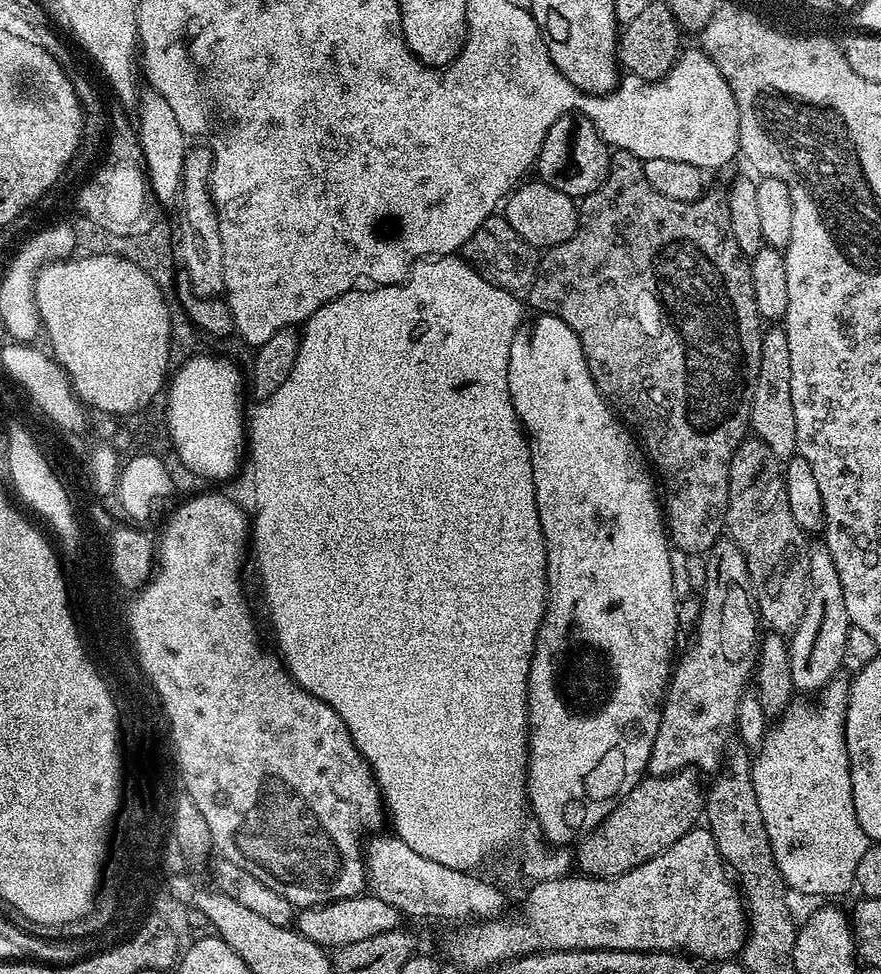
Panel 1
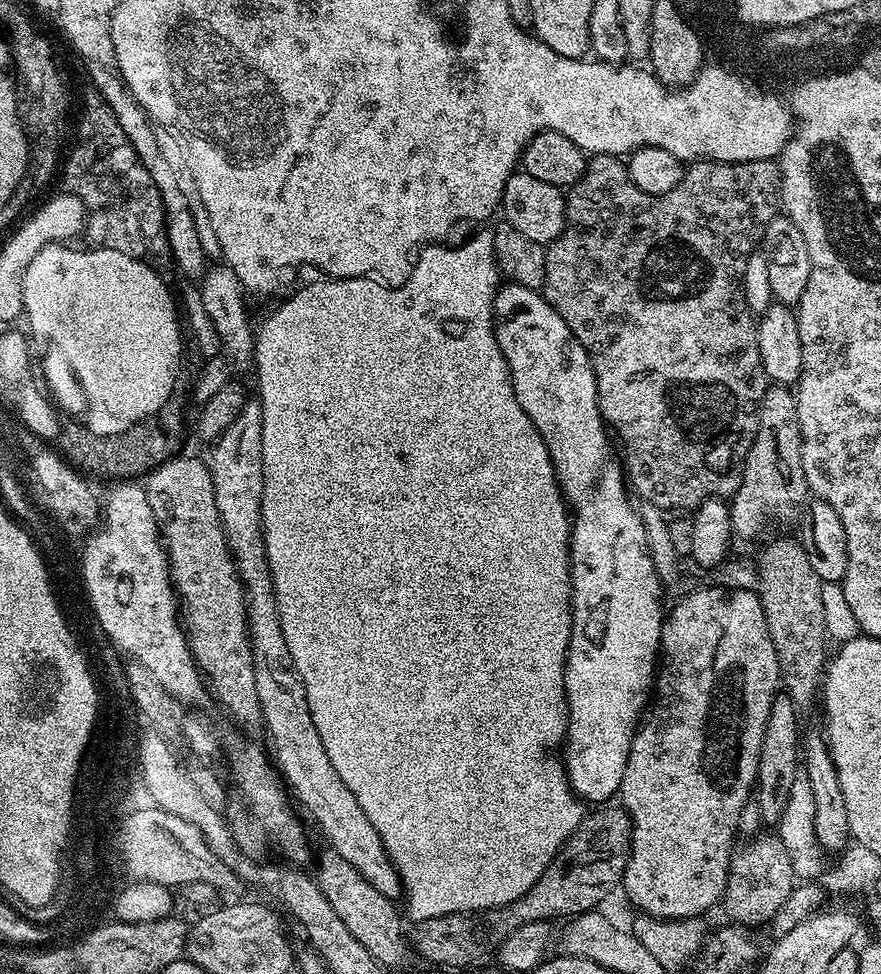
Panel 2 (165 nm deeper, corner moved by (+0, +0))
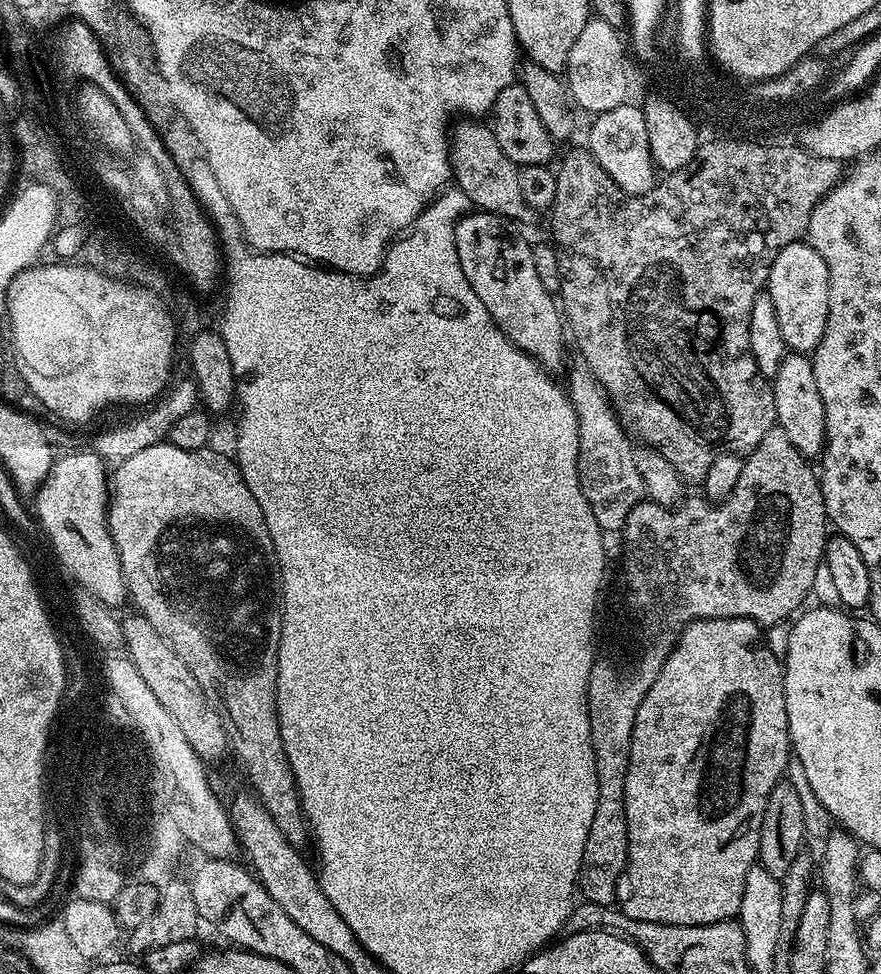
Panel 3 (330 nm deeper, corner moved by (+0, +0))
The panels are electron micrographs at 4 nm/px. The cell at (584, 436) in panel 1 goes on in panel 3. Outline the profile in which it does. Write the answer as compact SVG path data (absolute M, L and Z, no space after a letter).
M472 210L467 216L459 217L454 230L458 262L474 294L482 298L499 335L506 336L510 343L534 357L545 369L553 370L559 364L561 367L566 360L566 324L553 293L548 292L538 278L533 245L527 244L507 226L503 217L485 211Z

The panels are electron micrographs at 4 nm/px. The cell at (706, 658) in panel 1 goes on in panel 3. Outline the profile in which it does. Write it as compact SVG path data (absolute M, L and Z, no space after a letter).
M706 618L688 624L668 653L658 678L654 678L654 686L650 686L646 698L642 698L638 706L632 731L630 766L626 774L624 799L628 827L628 861L624 872L618 878L616 891L616 904L620 911L630 918L655 924L702 926L739 917L742 894L746 890L746 874L750 872L752 865L757 863L760 855L760 831L768 795L776 784L781 783L790 757L784 697L784 665L781 657L777 653L775 656L764 645L764 636L760 632L763 632L761 625L746 618Z

